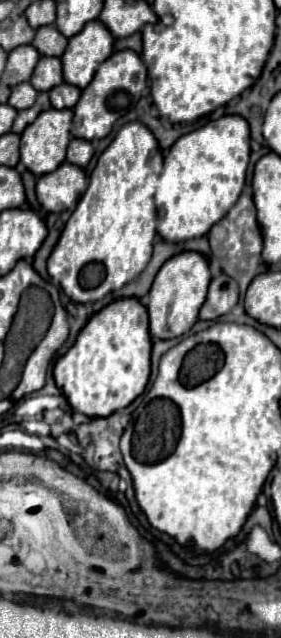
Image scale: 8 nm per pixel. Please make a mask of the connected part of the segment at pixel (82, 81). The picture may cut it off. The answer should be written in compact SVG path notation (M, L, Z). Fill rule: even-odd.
M91 20L83 30L69 38L69 46L61 56L65 82L85 88L97 66L113 54L113 34L101 20Z

